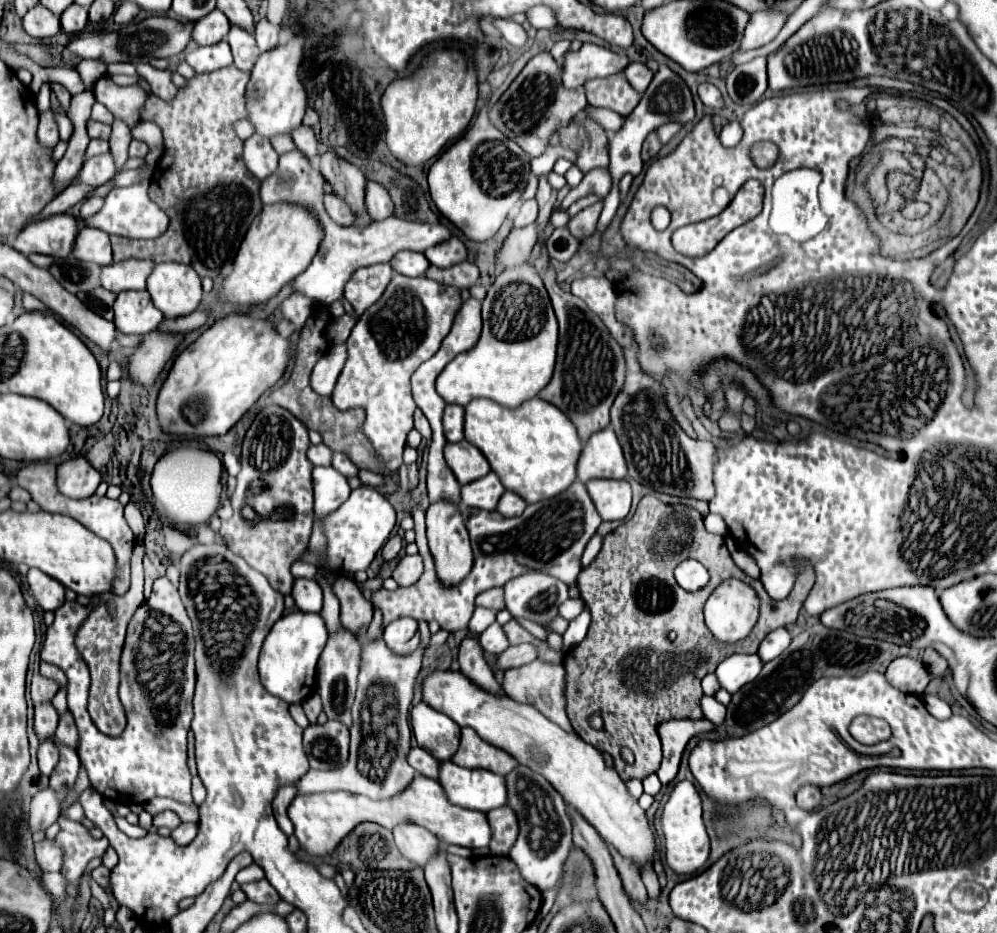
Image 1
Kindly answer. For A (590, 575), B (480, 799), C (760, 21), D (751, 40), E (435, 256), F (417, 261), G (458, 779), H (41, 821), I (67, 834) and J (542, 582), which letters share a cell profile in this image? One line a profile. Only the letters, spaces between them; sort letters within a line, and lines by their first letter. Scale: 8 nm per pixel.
A
B G
C D
E
F
H
I
J

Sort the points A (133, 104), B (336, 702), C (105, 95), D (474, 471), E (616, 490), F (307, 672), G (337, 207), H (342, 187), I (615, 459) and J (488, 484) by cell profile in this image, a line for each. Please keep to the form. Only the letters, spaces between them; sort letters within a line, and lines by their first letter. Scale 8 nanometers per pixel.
A C
B
D
E
F
G
H
I
J

